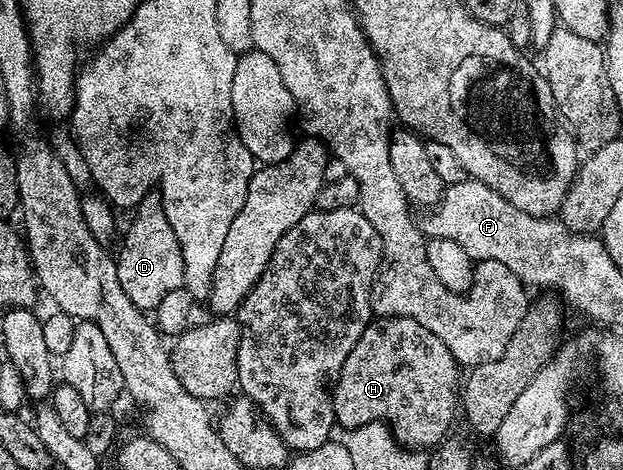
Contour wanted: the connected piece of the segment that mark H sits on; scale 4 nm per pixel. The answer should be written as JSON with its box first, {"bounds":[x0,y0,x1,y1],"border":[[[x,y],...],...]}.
{"bounds":[334,315,460,443],"border":[[[392,315],[389,317],[378,317],[371,321],[364,329],[364,333],[360,333],[360,341],[356,341],[356,345],[352,345],[352,353],[348,353],[348,357],[344,361],[344,365],[340,369],[340,377],[334,385],[334,417],[339,424],[342,423],[349,429],[361,428],[363,423],[371,421],[382,421],[386,419],[399,419],[402,423],[414,423],[407,429],[406,435],[410,439],[415,439],[418,443],[426,443],[433,435],[438,435],[442,431],[442,427],[446,427],[454,419],[454,410],[458,411],[460,407],[460,377],[458,381],[459,366],[456,364],[452,353],[444,345],[444,341],[440,341],[440,337],[436,337],[436,333],[432,333],[424,325],[417,320],[410,318],[409,315]]]}

